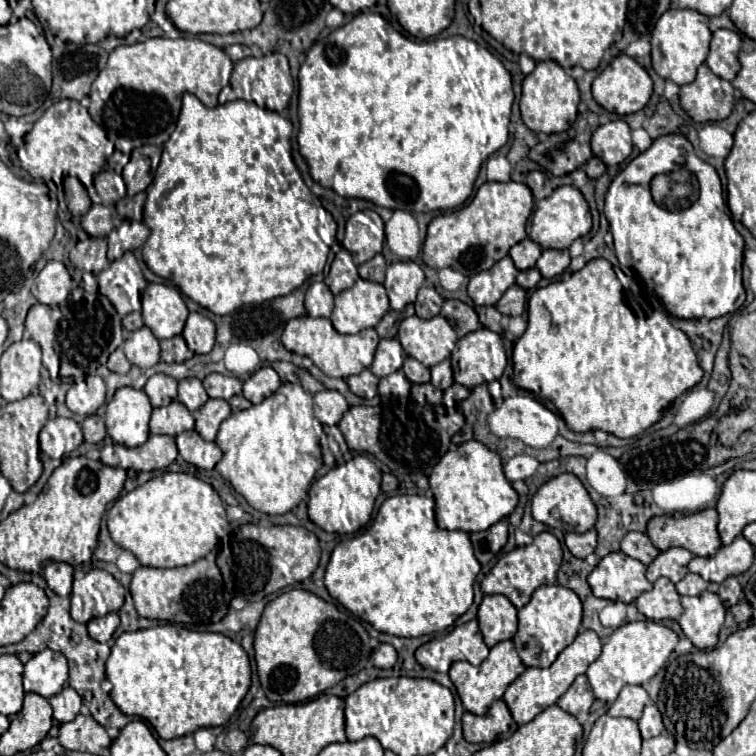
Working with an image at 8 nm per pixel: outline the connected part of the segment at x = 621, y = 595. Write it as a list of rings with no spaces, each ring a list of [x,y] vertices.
[[[623,552],[605,556],[587,580],[597,598],[621,600],[625,604],[633,602],[641,592],[653,588],[645,578],[645,566]]]

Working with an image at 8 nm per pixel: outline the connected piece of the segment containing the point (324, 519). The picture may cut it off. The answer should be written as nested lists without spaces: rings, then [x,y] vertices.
[[[355,456],[353,460],[329,470],[325,476],[313,482],[309,490],[309,518],[325,532],[353,534],[371,520],[373,504],[379,492],[381,492],[379,468],[367,456]]]

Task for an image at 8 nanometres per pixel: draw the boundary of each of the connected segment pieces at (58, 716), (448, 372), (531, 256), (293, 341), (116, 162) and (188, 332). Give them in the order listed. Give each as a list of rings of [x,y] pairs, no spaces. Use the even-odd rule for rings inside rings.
[[[65,686],[59,694],[49,698],[49,704],[53,708],[53,718],[63,724],[63,722],[73,720],[79,714],[79,710],[81,710],[81,696],[71,686]]]
[[[443,360],[431,368],[431,384],[439,390],[447,390],[454,383],[450,360]]]
[[[525,238],[521,242],[517,242],[511,250],[509,250],[509,256],[513,258],[515,266],[519,270],[527,270],[527,268],[533,268],[535,262],[539,260],[541,256],[541,246],[535,244],[531,238]]]
[[[301,316],[301,318],[293,318],[287,322],[285,330],[283,330],[283,338],[281,338],[283,346],[289,352],[295,352],[299,356],[307,356],[313,360],[313,364],[327,376],[333,378],[349,378],[353,374],[359,374],[361,370],[369,368],[377,350],[377,342],[379,336],[375,332],[375,328],[365,328],[353,336],[345,336],[339,334],[331,320],[327,318],[311,318],[311,316]]]
[[[115,150],[112,156],[109,158],[109,166],[117,173],[122,173],[123,168],[129,162],[130,155],[122,153],[119,150]]]
[[[191,312],[183,328],[183,338],[191,352],[209,354],[215,344],[215,324],[207,316]]]

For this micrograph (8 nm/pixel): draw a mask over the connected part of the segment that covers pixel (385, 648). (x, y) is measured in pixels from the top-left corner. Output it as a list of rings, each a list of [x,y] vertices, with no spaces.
[[[379,644],[373,650],[371,658],[373,658],[373,664],[377,668],[393,668],[393,664],[397,662],[397,652],[395,652],[395,648],[391,644]]]

